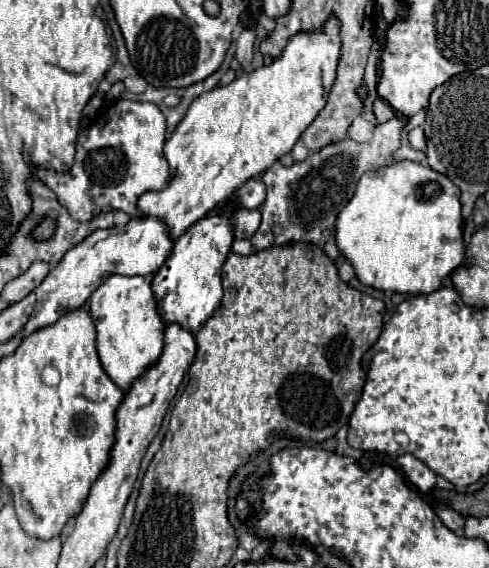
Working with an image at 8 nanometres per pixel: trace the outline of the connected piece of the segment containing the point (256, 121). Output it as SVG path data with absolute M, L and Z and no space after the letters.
M328 17L324 25L316 31L300 31L292 35L282 49L282 55L276 57L270 65L264 65L252 73L238 75L230 85L214 87L208 93L202 93L192 101L184 119L176 127L174 135L164 145L164 155L170 163L172 181L166 189L156 193L144 193L138 199L138 209L142 215L160 217L170 227L172 239L178 239L188 227L198 219L206 217L210 209L234 195L234 191L248 179L262 175L274 161L290 153L302 131L316 119L324 109L330 89L336 81L336 71L340 63L340 21L338 17Z

